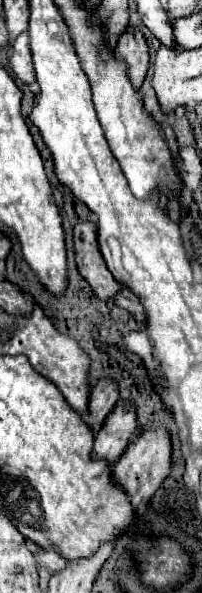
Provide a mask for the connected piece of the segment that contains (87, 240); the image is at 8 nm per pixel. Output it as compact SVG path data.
M78 223L74 227L74 247L76 247L76 263L80 275L90 283L94 293L104 301L110 301L122 285L114 281L112 273L108 271L104 257L96 243L96 225L94 223Z

